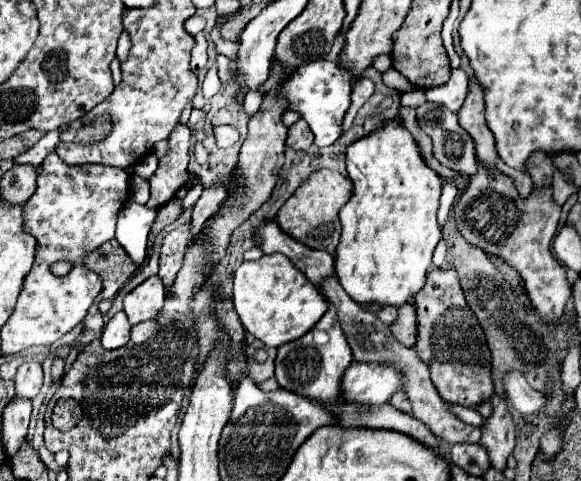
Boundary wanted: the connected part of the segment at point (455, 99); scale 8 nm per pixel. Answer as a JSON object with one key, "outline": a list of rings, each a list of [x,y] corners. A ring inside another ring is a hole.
{"outline":[[[455,68],[451,72],[451,78],[447,84],[425,90],[425,96],[429,102],[441,104],[441,106],[449,108],[451,112],[457,112],[461,108],[465,96],[467,96],[467,84],[469,84],[467,74],[461,68]]]}

